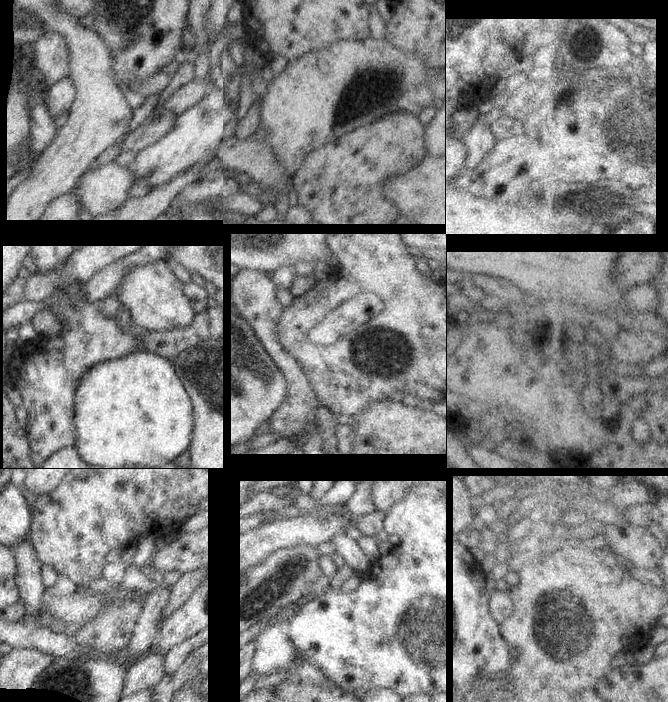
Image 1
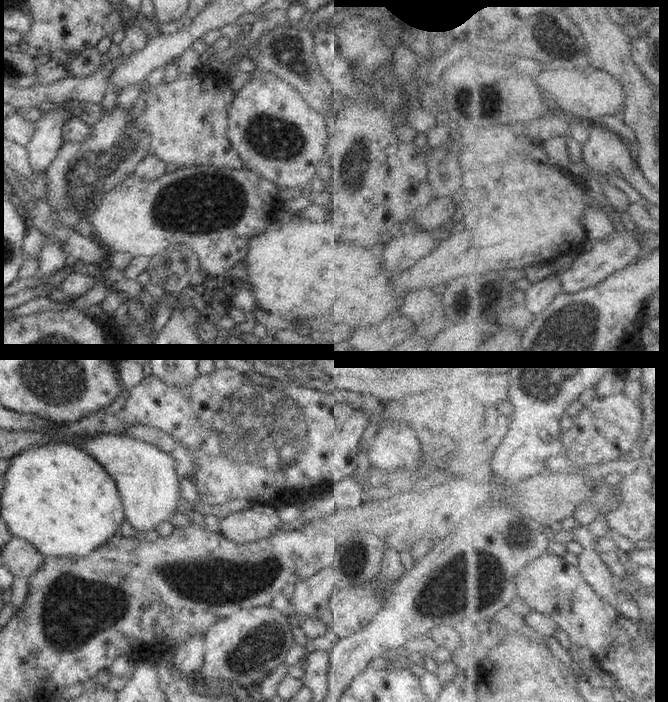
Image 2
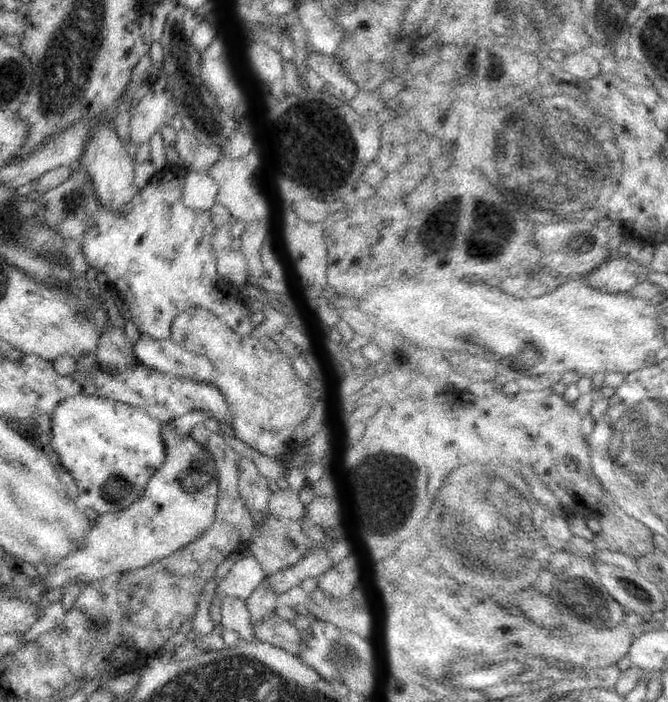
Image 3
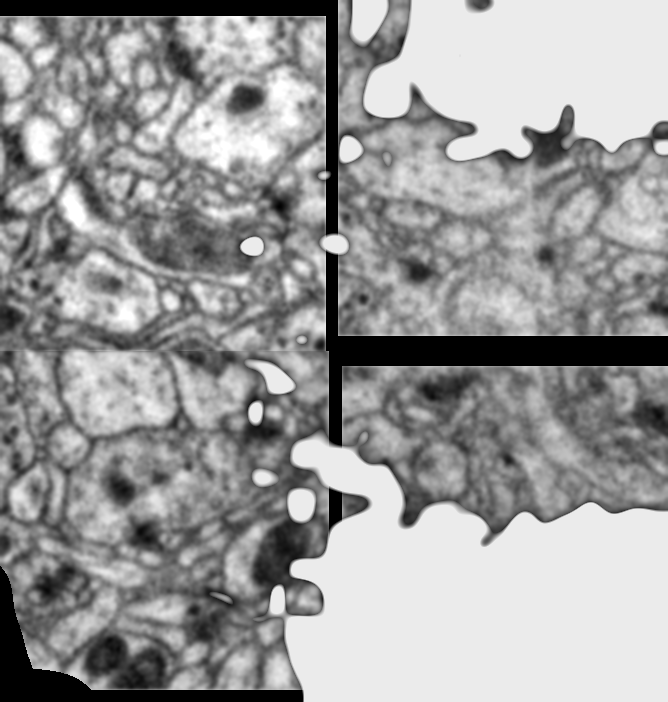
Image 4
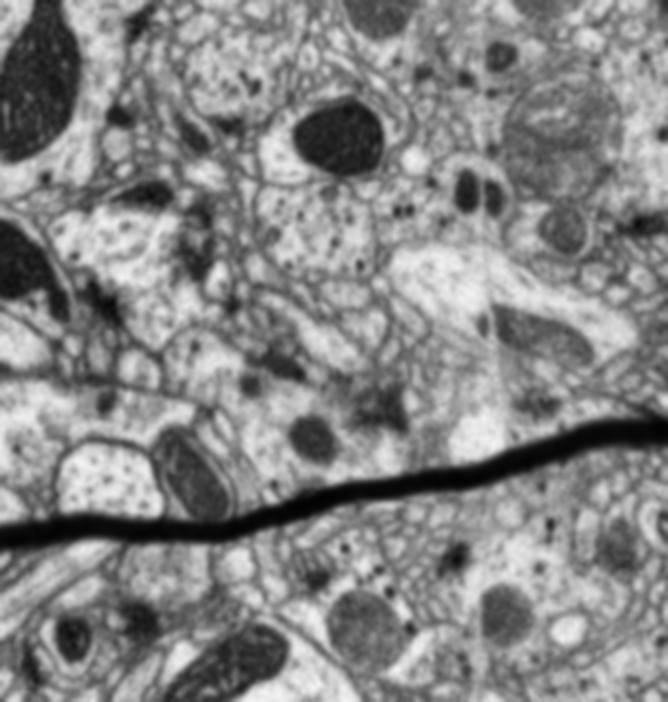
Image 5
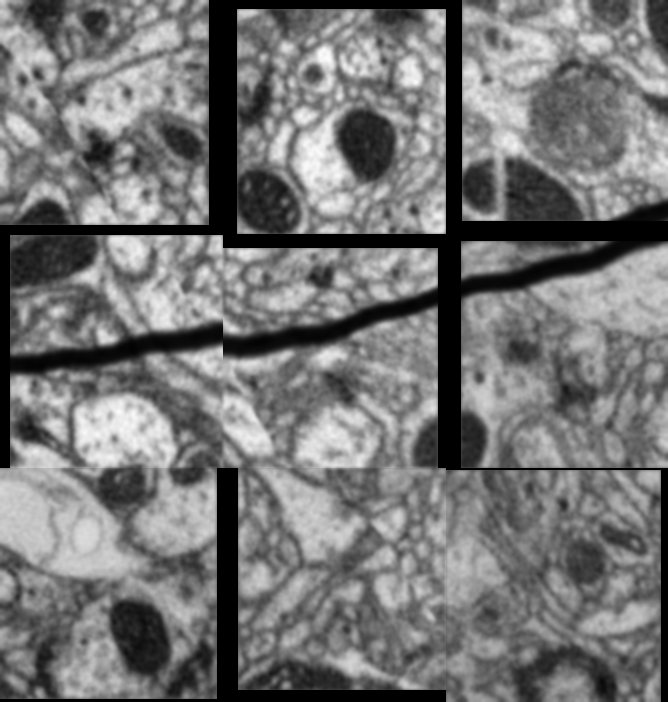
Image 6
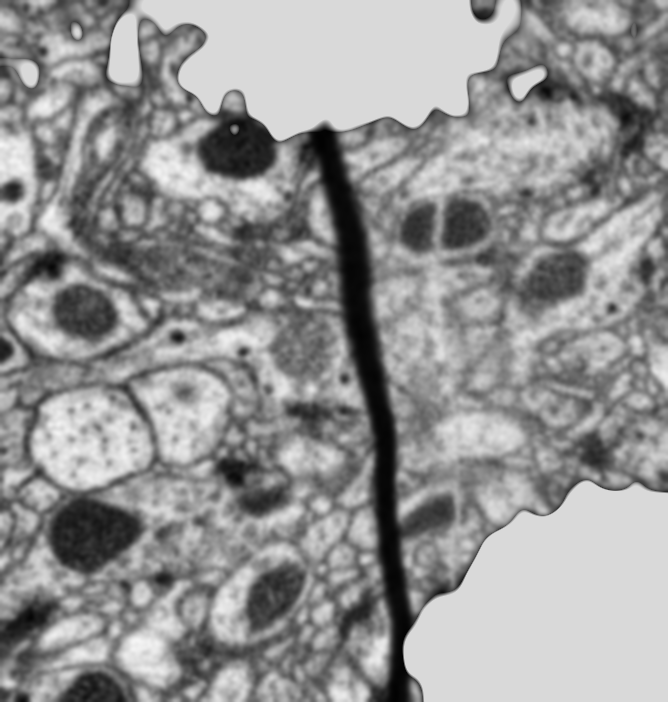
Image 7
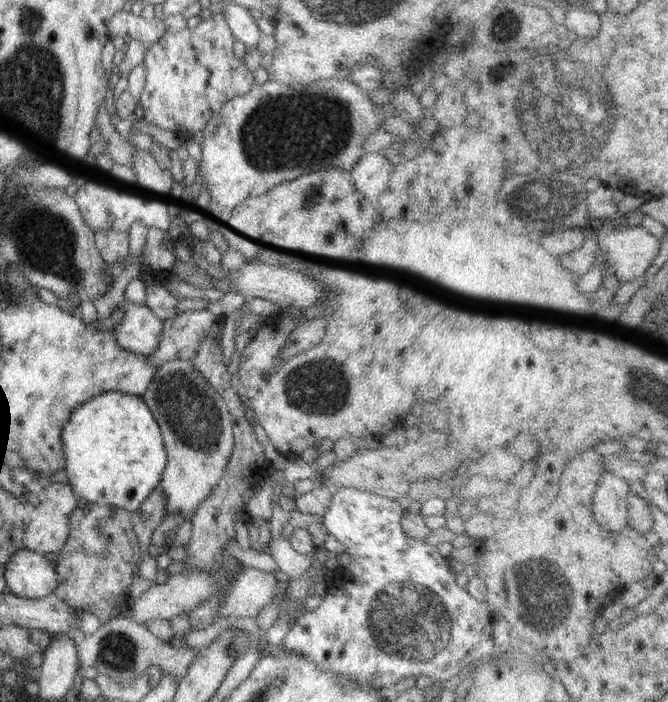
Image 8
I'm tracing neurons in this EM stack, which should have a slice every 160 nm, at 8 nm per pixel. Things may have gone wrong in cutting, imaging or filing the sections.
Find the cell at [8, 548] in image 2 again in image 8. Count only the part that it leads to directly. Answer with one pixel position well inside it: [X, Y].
[47, 531]

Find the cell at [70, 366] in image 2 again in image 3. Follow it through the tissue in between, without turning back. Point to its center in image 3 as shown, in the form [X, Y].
[164, 355]

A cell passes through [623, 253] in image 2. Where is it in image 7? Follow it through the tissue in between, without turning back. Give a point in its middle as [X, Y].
[572, 225]

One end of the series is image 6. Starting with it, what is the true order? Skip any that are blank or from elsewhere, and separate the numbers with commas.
6, 3, 5, 8, 1, 4, 7, 2

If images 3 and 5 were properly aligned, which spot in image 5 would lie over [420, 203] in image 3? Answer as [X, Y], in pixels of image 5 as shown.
[445, 177]

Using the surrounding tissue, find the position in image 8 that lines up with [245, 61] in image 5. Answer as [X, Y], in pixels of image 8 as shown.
[187, 68]

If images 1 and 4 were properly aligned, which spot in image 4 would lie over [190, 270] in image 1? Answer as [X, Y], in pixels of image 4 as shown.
[161, 267]

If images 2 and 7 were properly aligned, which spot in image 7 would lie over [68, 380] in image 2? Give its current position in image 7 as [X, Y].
[90, 312]

